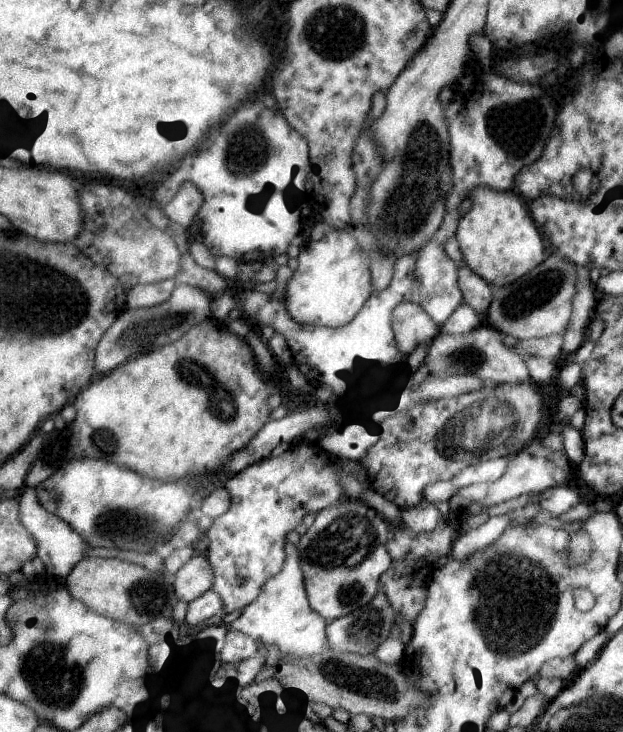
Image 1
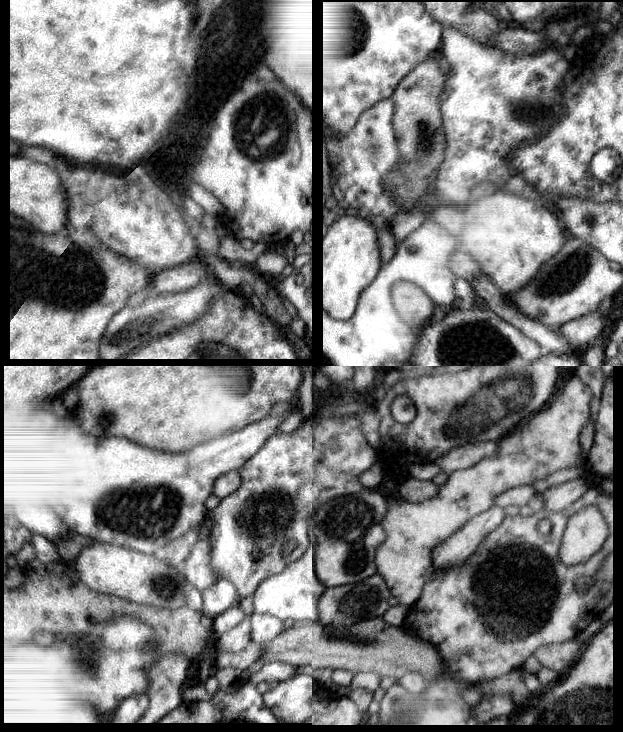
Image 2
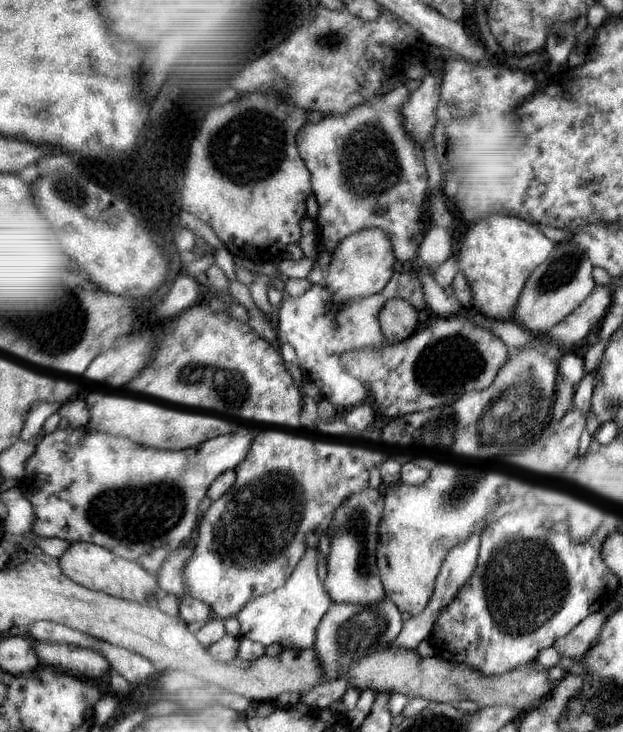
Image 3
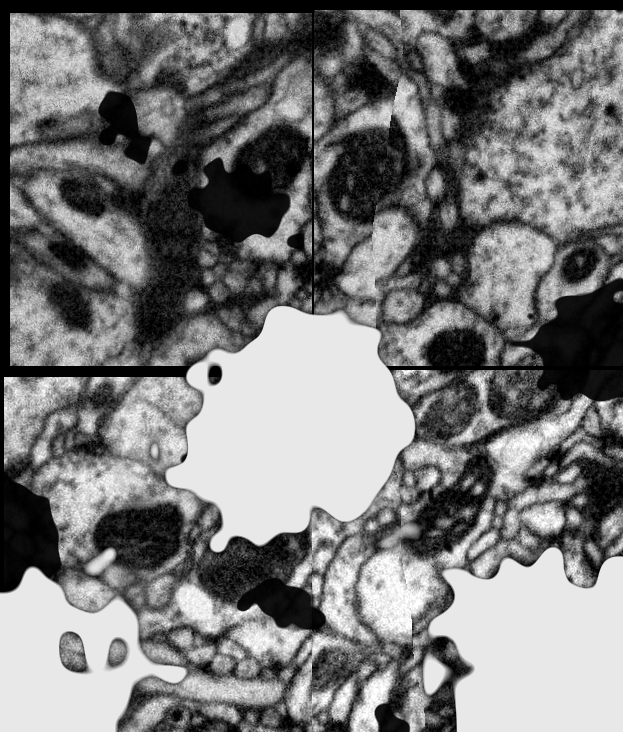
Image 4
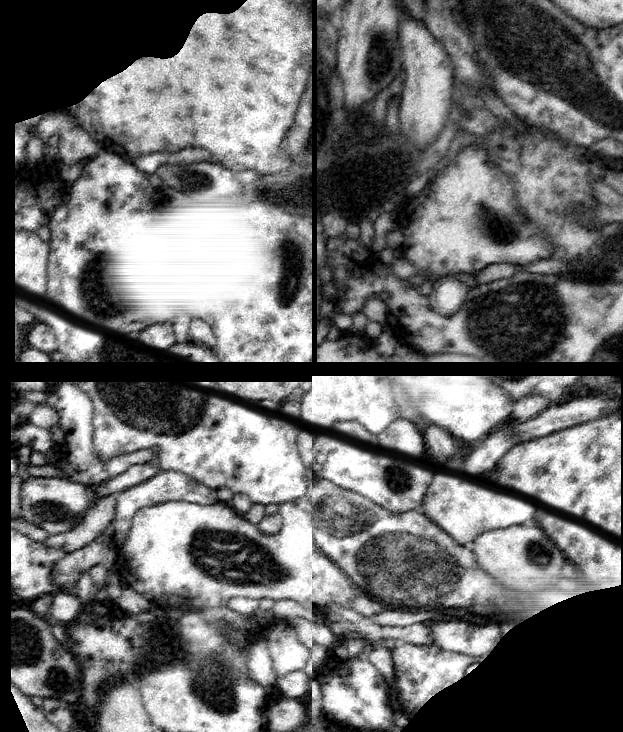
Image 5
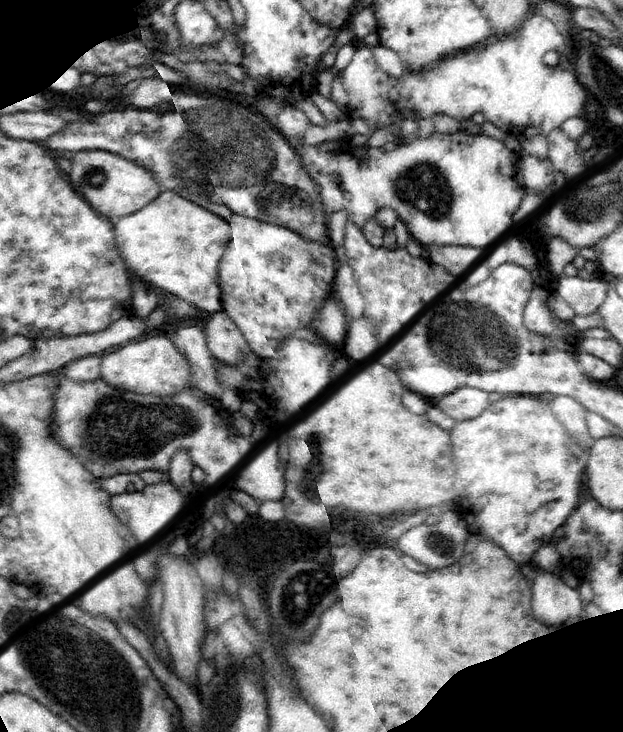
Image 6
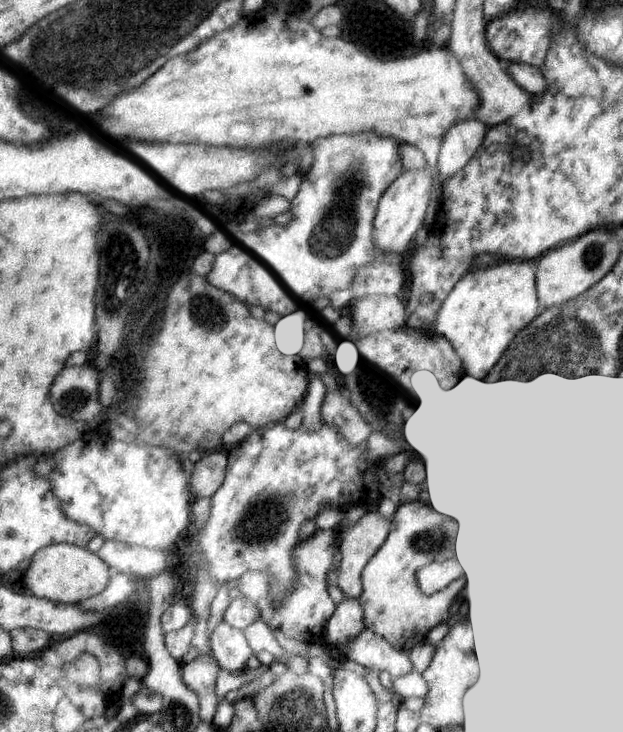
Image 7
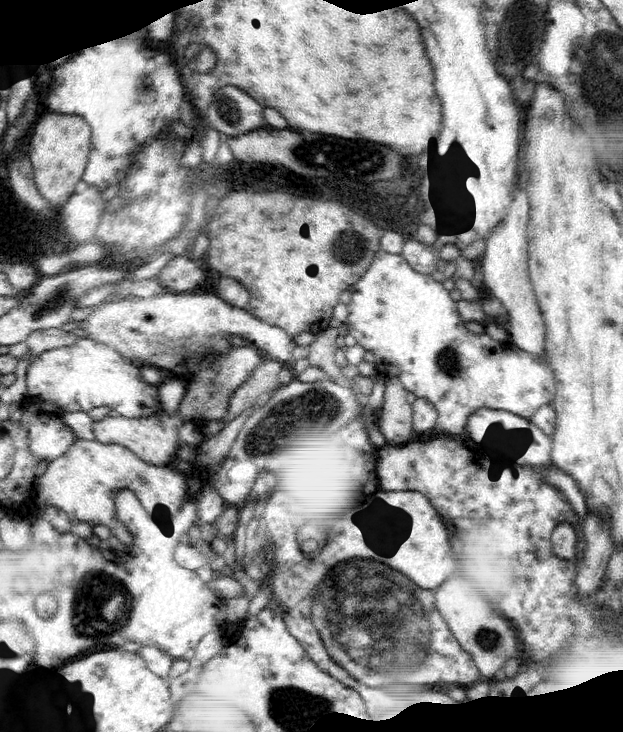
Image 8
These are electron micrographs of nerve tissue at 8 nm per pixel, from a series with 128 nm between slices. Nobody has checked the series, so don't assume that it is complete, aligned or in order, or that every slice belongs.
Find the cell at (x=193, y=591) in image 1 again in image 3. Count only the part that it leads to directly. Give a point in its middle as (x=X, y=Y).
(x=169, y=577)

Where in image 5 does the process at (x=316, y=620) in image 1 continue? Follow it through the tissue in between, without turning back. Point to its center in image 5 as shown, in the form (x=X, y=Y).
(x=74, y=454)

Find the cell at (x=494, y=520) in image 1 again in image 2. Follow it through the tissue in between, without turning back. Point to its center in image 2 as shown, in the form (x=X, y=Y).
(x=453, y=553)

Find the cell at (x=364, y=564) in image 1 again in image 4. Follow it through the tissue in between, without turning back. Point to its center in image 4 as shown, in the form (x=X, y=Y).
(x=338, y=610)

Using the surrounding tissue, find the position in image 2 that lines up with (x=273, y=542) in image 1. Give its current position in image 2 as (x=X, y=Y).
(x=290, y=520)

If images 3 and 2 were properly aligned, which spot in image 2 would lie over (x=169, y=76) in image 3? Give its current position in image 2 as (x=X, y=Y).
(x=185, y=66)

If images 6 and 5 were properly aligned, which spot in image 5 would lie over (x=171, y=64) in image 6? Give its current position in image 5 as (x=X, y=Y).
(x=470, y=653)

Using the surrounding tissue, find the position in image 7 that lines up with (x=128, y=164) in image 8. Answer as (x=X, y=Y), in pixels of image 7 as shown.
(x=89, y=507)

